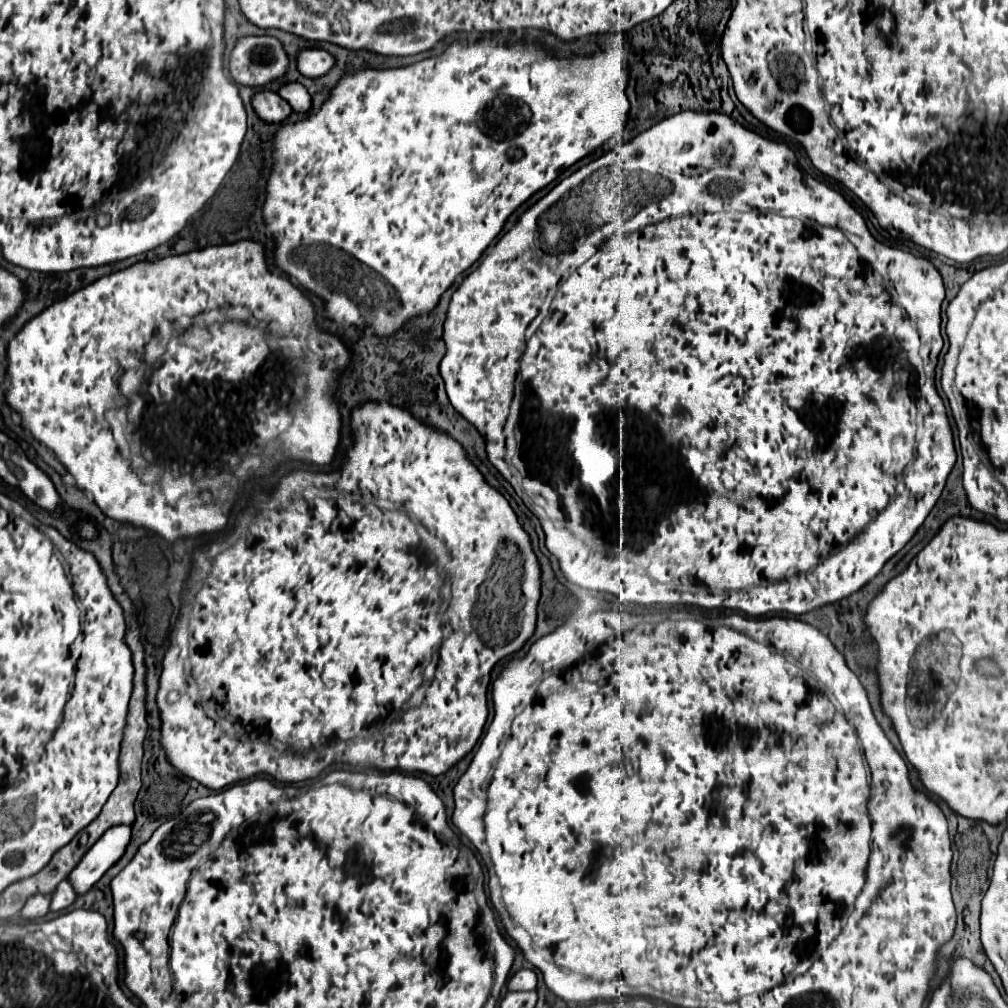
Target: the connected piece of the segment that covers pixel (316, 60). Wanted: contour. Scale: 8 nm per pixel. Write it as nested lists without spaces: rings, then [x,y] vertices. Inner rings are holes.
[[[304,49],[296,57],[296,67],[306,77],[320,77],[334,65],[334,57],[322,49]]]

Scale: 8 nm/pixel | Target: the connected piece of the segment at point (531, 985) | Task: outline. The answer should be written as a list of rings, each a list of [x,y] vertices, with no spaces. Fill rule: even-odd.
[[[520,969],[514,973],[514,977],[508,979],[506,987],[508,991],[528,991],[528,989],[536,989],[536,973],[530,969]]]

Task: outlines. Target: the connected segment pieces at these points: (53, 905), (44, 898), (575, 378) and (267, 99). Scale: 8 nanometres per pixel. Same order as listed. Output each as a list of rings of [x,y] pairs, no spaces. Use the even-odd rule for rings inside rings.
[[[58,883],[54,893],[50,895],[50,911],[62,911],[76,899],[76,893],[70,891],[70,883]]]
[[[34,895],[26,901],[26,905],[20,911],[20,917],[26,921],[40,919],[48,913],[48,895]]]
[[[682,111],[682,113],[676,113],[672,117],[662,119],[660,123],[656,123],[648,131],[640,133],[632,141],[622,143],[596,161],[580,167],[576,173],[572,173],[570,177],[560,181],[546,197],[542,197],[536,205],[532,205],[528,211],[524,211],[520,215],[518,223],[496,243],[496,247],[492,247],[492,251],[488,251],[488,255],[478,263],[478,267],[462,281],[462,285],[452,295],[448,315],[446,315],[446,323],[444,323],[444,333],[442,333],[442,339],[446,343],[446,353],[440,361],[440,375],[444,379],[446,393],[448,393],[452,407],[464,419],[468,419],[484,437],[490,463],[504,475],[504,478],[512,485],[526,507],[542,523],[542,529],[546,533],[546,547],[558,559],[560,571],[564,573],[564,577],[570,583],[574,583],[582,589],[590,589],[590,591],[614,593],[614,595],[620,597],[622,603],[638,603],[638,605],[682,604],[698,606],[707,610],[722,608],[744,611],[750,617],[762,617],[762,615],[768,615],[768,613],[802,615],[802,613],[808,613],[812,609],[818,609],[818,607],[836,603],[844,597],[850,597],[860,587],[864,587],[868,581],[872,581],[880,573],[884,563],[890,557],[894,557],[912,539],[916,529],[924,523],[924,519],[928,517],[928,513],[932,511],[932,507],[936,505],[936,501],[938,501],[938,497],[944,489],[946,477],[950,475],[950,471],[956,463],[954,437],[952,437],[952,429],[950,429],[948,417],[946,417],[946,407],[944,407],[938,393],[922,393],[922,389],[920,389],[924,385],[922,359],[918,355],[918,349],[922,345],[920,339],[942,341],[940,333],[938,333],[940,331],[940,305],[942,305],[942,301],[944,301],[944,285],[942,285],[942,277],[940,277],[938,269],[932,265],[932,261],[924,255],[912,254],[909,250],[888,246],[876,240],[868,233],[862,215],[838,191],[820,183],[819,179],[802,173],[796,167],[794,152],[786,143],[762,137],[762,135],[742,127],[738,121],[734,121],[732,117],[728,117],[724,113]],[[526,331],[534,331],[534,335],[528,341],[526,341]],[[519,369],[522,369],[524,382],[520,378]],[[918,413],[922,413],[922,417],[924,417],[922,441],[916,441]],[[517,424],[520,433],[522,433],[520,456],[517,455],[515,438]],[[584,501],[588,503],[590,523],[588,523],[588,519],[584,519]]]
[[[266,89],[258,91],[252,97],[252,107],[258,113],[258,117],[268,123],[282,123],[292,113],[292,107],[284,99],[280,99],[278,93]]]

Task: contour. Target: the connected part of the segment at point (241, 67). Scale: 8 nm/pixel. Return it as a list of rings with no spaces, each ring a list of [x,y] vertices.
[[[242,37],[230,51],[230,75],[236,83],[248,87],[262,87],[274,79],[282,79],[288,69],[288,57],[276,37]]]

